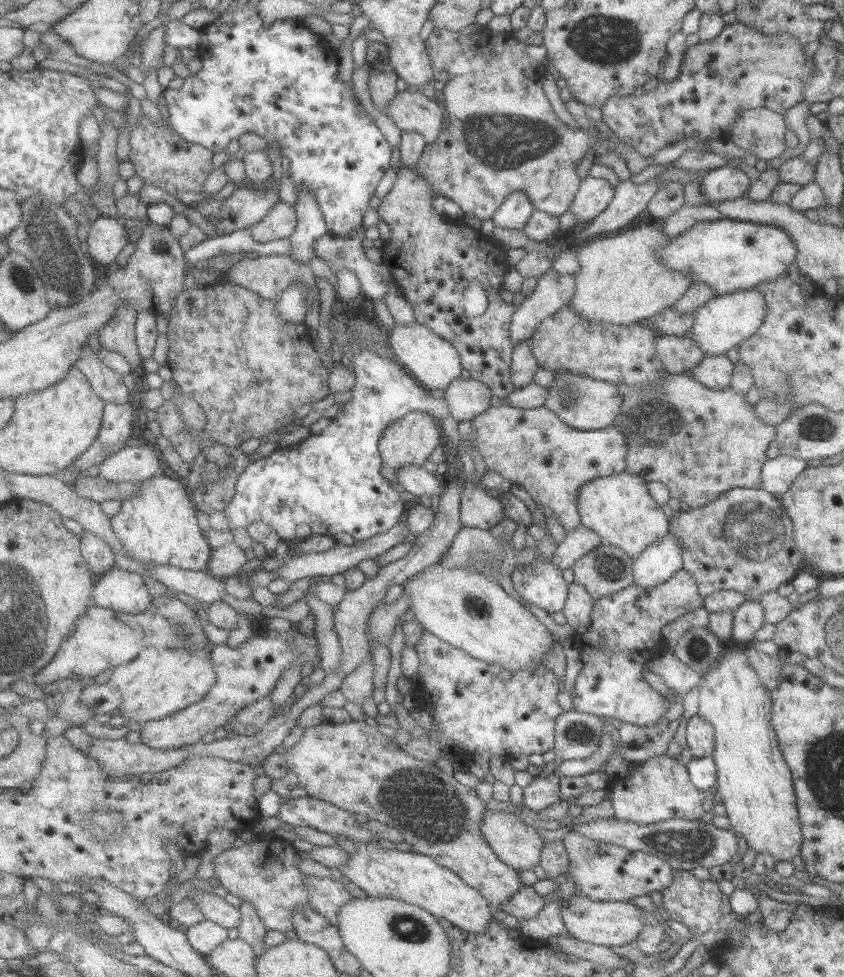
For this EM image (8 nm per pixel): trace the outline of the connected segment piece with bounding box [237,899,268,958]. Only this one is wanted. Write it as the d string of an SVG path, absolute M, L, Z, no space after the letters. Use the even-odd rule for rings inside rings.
M241 899L240 909L242 912L242 921L239 926L239 936L252 944L257 952L257 956L261 956L267 950L264 938L267 934L268 928L265 926L263 919L260 917L258 910L252 902Z

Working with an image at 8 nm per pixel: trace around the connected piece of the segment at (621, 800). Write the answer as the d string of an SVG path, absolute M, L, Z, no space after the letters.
M666 753L629 764L629 772L621 777L623 784L611 783L606 788L614 818L635 824L651 824L665 819L695 820L713 808L713 792L699 790L688 777L686 765Z

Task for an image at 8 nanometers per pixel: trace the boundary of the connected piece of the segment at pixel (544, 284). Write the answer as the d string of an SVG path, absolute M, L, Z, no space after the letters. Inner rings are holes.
M551 269L540 276L535 292L518 305L512 318L514 343L531 340L539 325L561 307L572 302L577 290L576 276Z

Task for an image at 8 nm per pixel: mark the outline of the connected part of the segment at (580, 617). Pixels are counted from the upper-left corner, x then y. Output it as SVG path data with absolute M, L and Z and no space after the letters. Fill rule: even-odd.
M576 580L573 581L570 584L568 600L562 613L575 633L585 634L585 630L591 624L589 614L591 614L593 604L594 601L585 591L585 586Z

